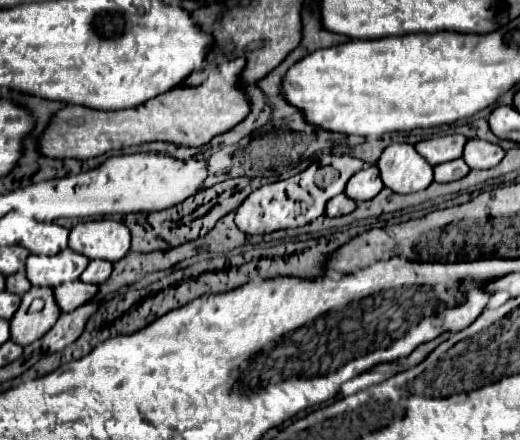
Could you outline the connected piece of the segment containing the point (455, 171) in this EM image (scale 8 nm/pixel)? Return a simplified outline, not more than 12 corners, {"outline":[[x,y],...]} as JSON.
{"outline":[[461,158],[435,166],[435,182],[453,182],[471,168]]}

